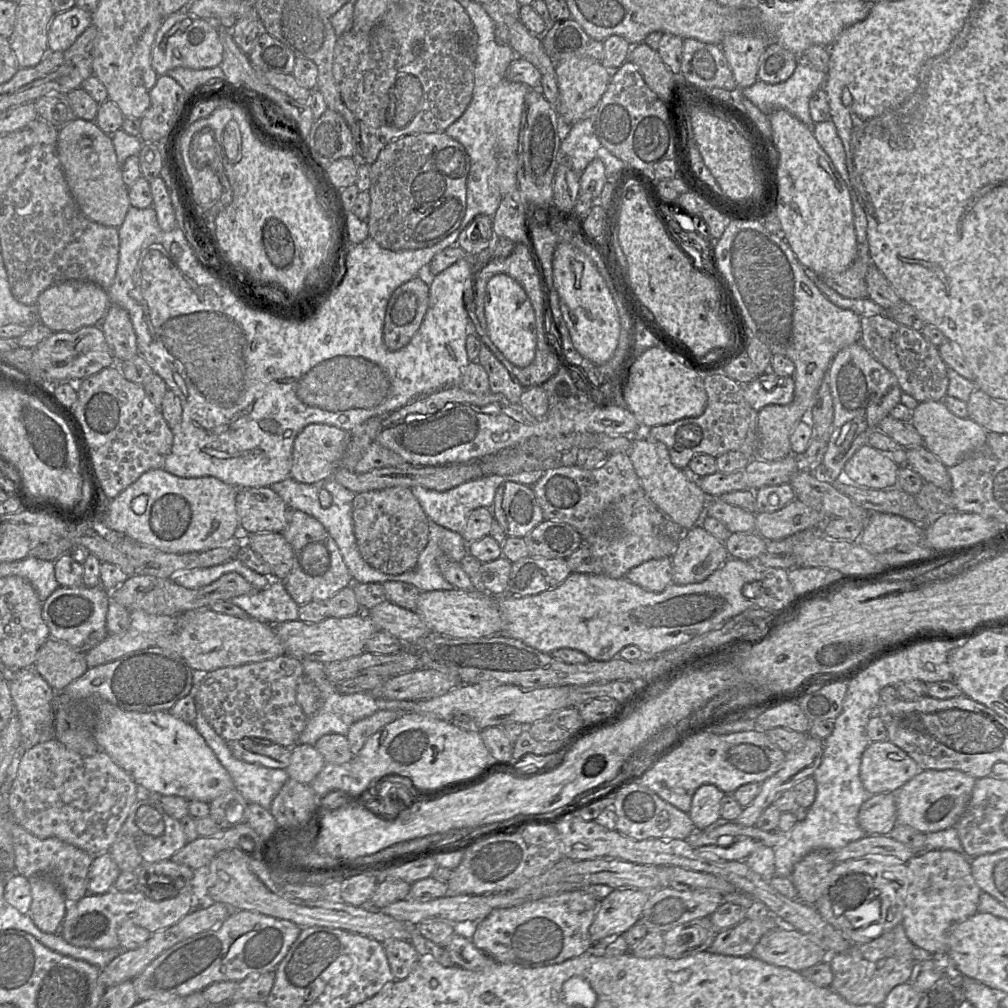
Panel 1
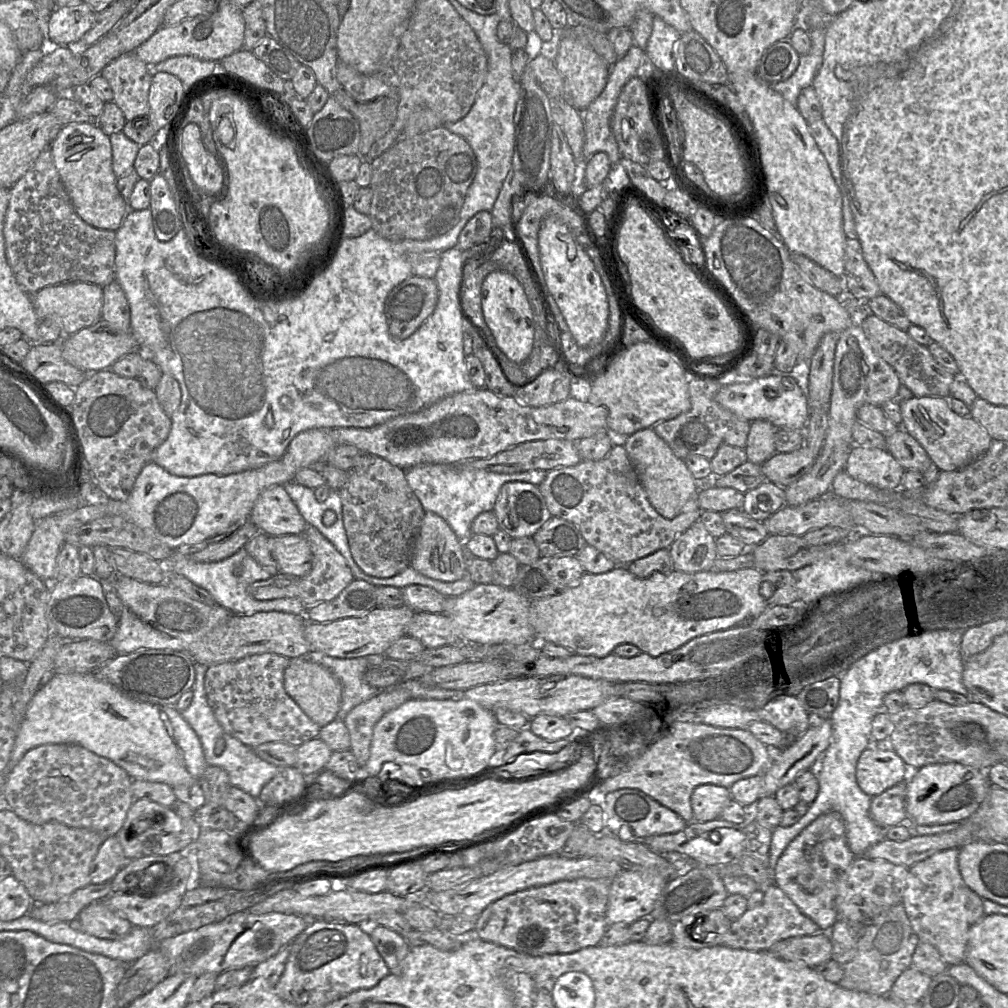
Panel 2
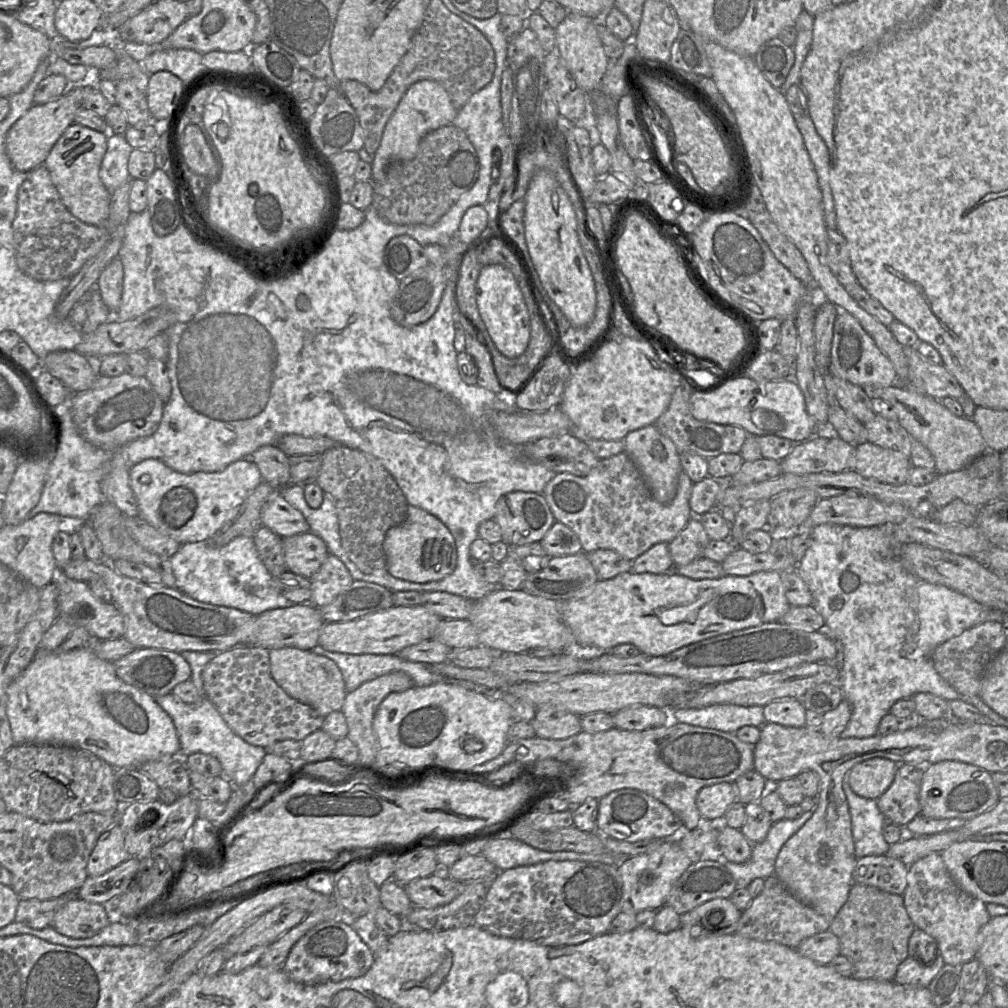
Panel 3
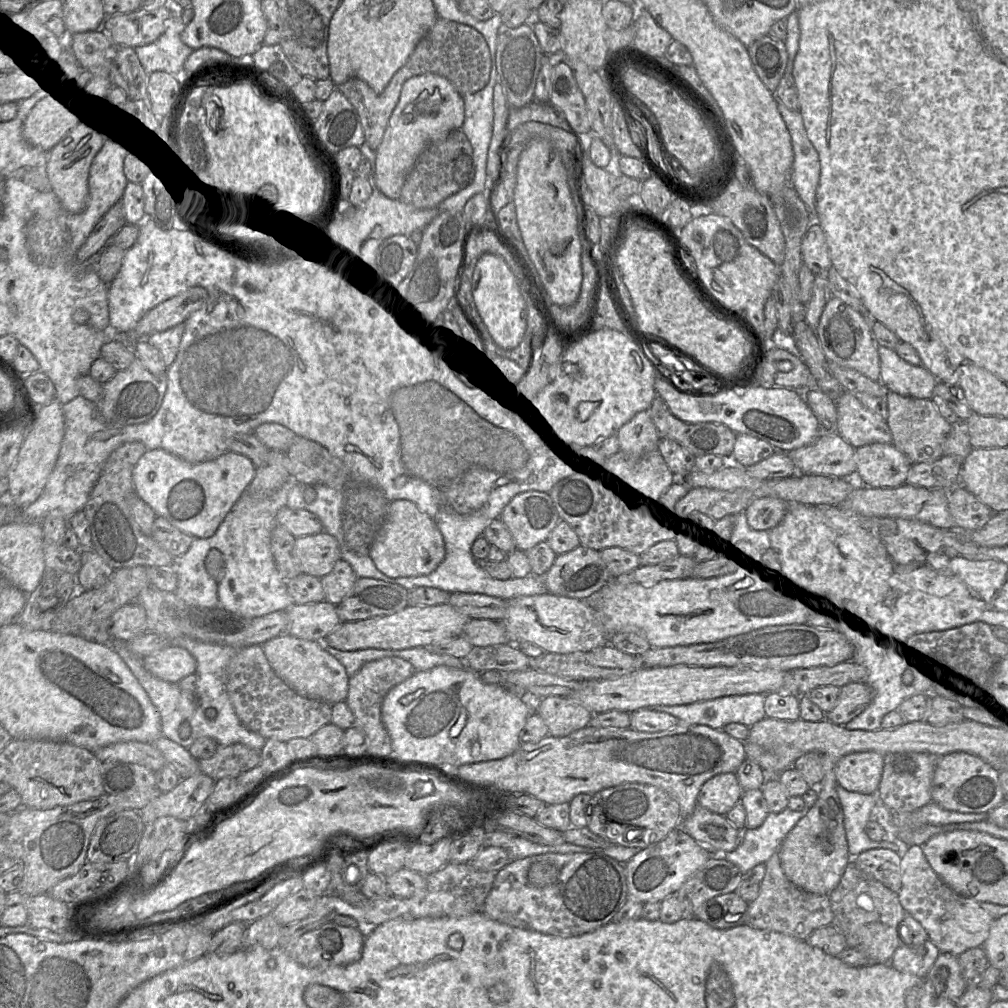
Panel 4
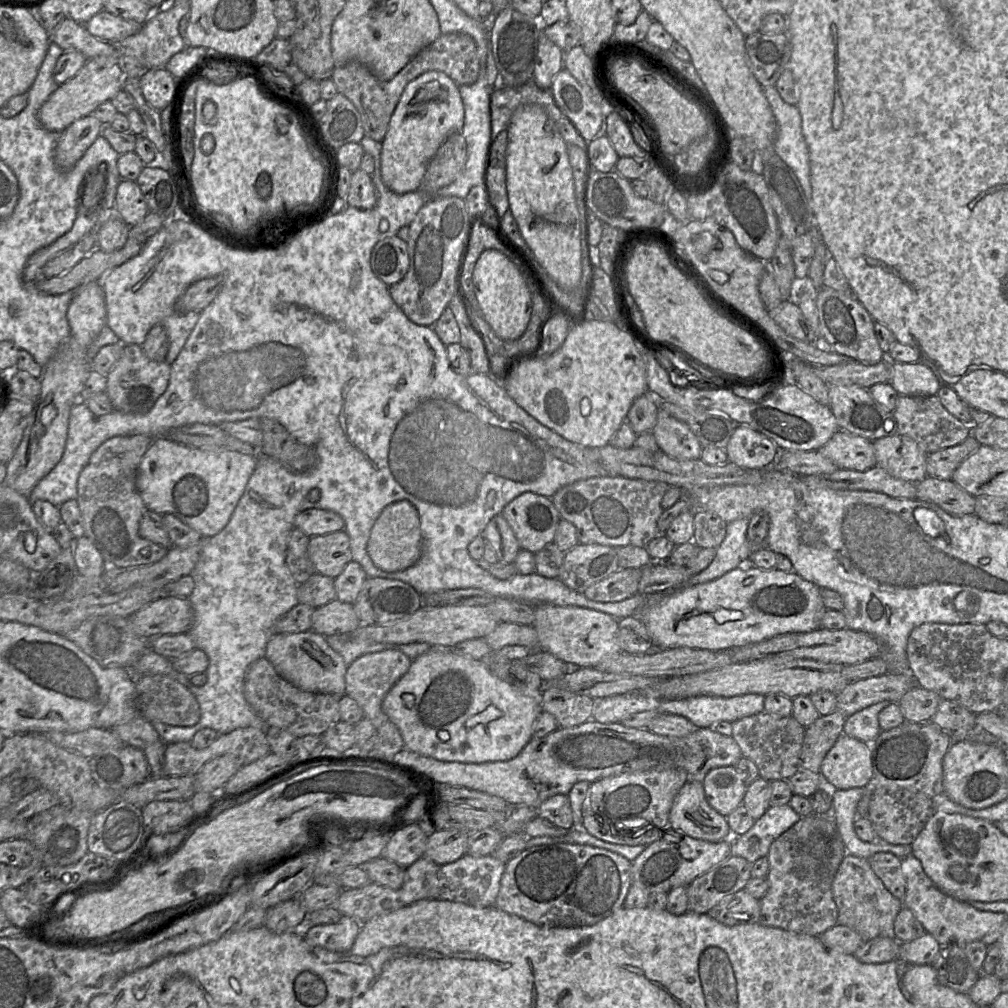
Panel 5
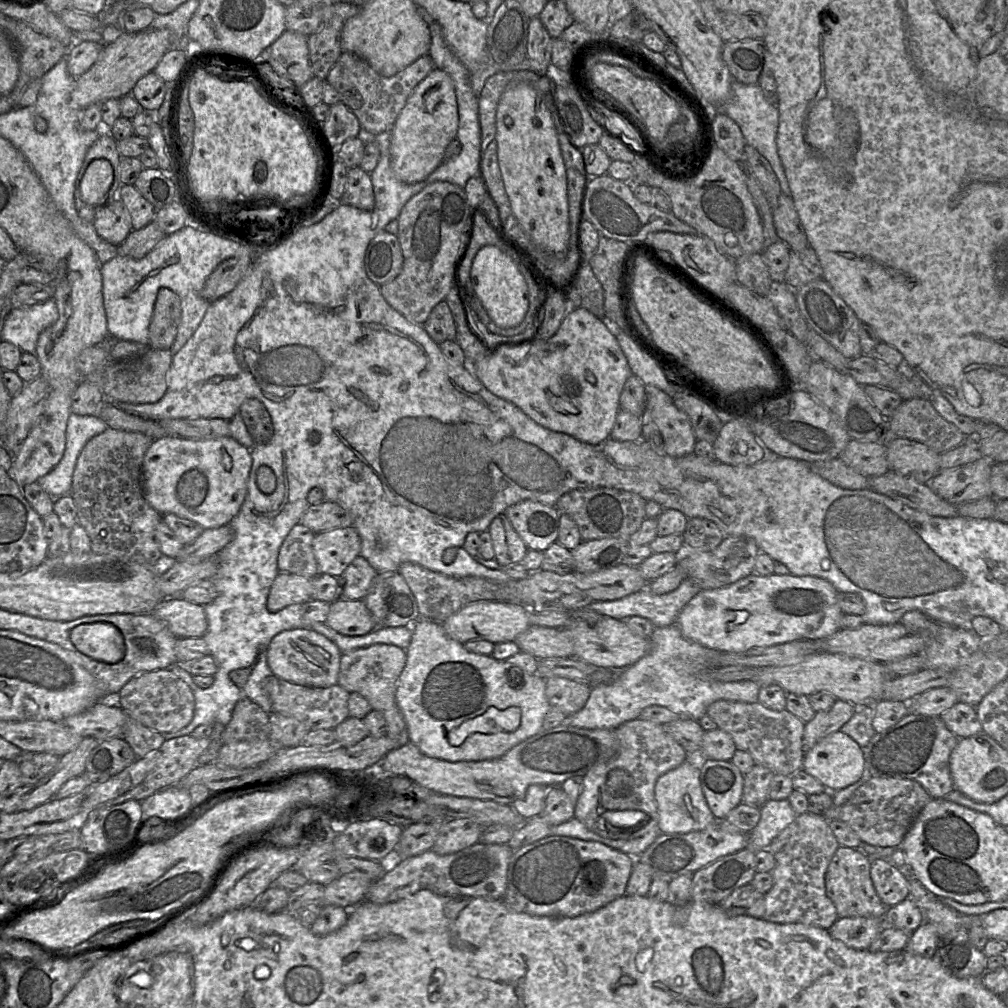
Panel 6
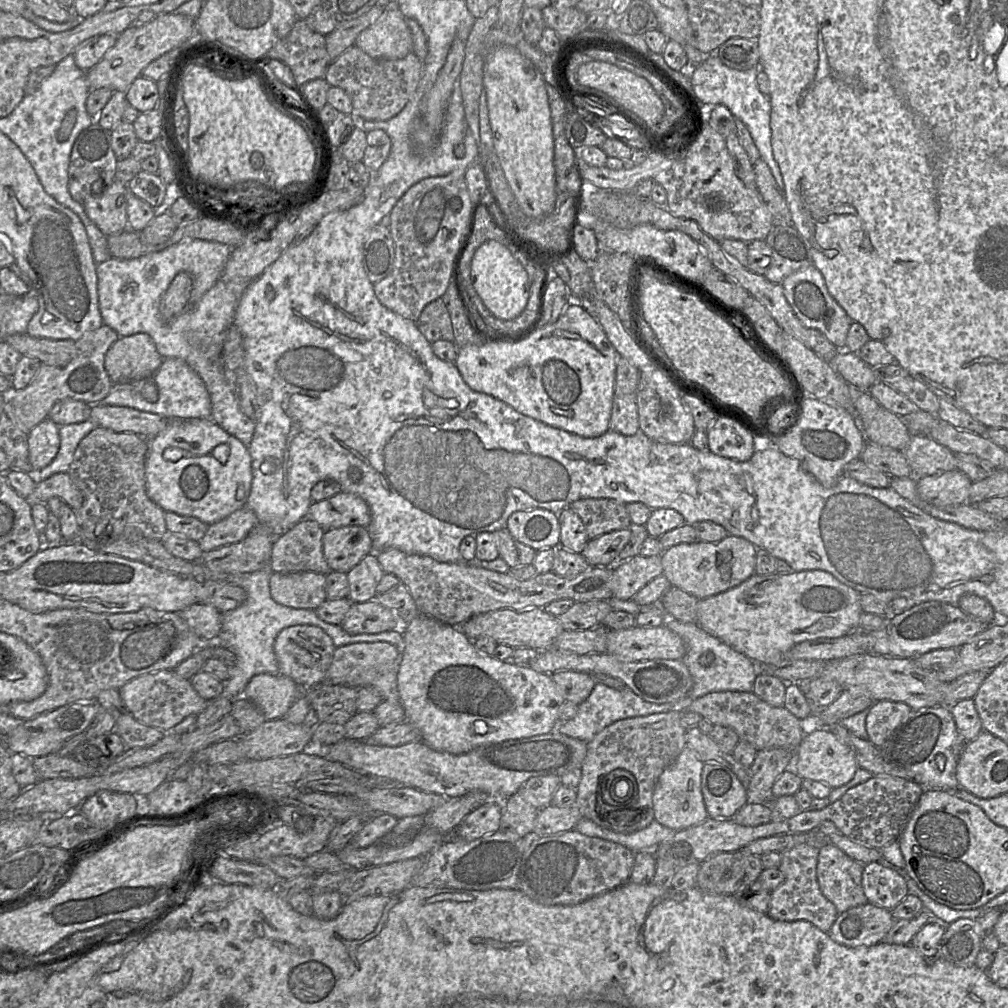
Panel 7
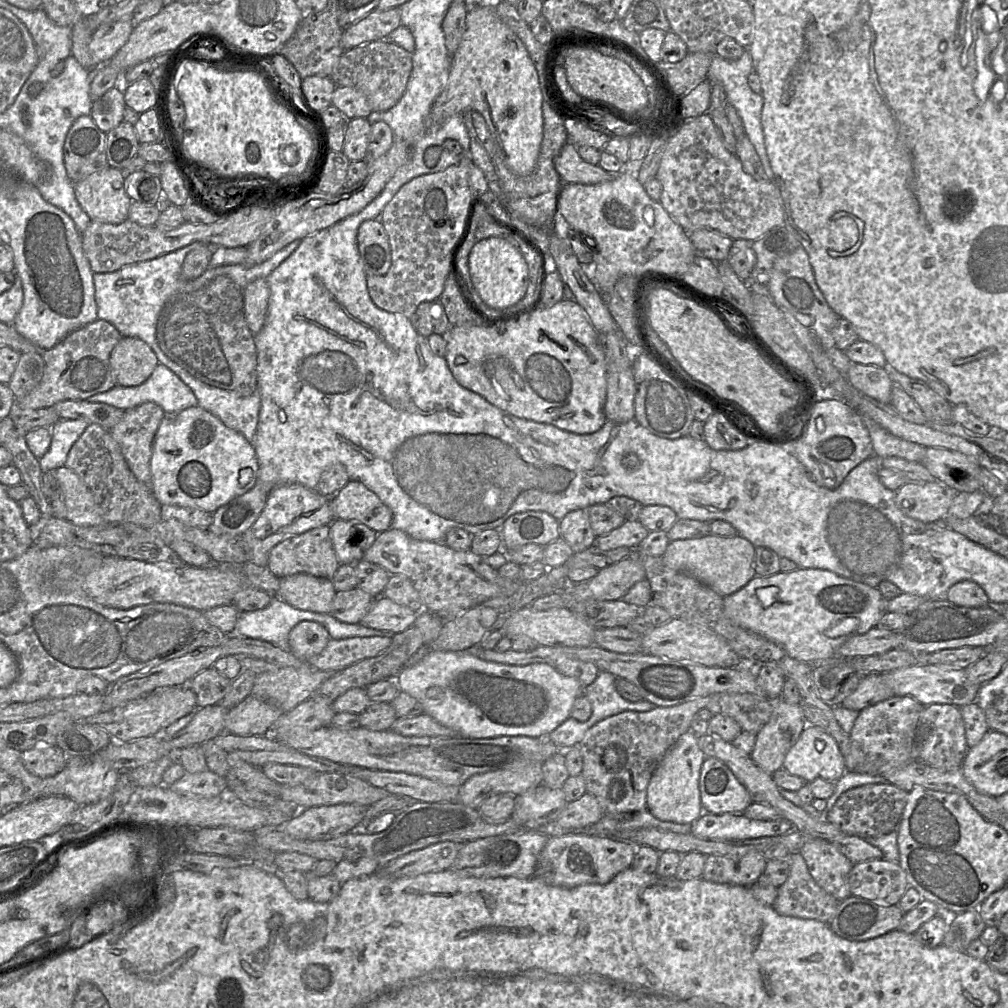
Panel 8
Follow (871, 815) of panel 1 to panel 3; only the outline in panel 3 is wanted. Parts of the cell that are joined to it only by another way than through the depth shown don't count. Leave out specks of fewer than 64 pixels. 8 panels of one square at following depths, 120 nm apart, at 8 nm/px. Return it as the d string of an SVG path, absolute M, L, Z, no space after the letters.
M899 764L889 788L877 799L886 820L905 827L920 814L919 793L925 766Z

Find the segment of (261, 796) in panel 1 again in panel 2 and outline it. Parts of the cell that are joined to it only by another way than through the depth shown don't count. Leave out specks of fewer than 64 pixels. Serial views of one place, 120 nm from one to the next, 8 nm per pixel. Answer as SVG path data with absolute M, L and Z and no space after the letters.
M195 662L194 669L195 680L191 689L193 692L192 702L186 710L179 712L199 737L207 764L224 769L229 776L232 786L235 786L248 793L253 798L258 799L262 788L277 773L277 767L262 760L255 754L252 748L224 731L220 723L217 721L207 700L204 687L207 666Z

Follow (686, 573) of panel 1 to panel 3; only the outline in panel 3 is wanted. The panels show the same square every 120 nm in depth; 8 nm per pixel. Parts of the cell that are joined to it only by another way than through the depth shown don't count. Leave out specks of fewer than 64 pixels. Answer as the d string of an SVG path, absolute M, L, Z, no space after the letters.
M693 515L681 532L668 544L674 566L684 566L702 558L709 541L700 518Z

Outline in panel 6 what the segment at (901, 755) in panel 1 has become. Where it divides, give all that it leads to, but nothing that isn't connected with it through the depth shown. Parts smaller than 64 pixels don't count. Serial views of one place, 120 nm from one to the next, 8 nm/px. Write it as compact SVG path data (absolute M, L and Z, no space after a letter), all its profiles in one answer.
M839 730L827 735L805 752L802 770L816 778L827 791L836 792L857 782L864 775L864 751L851 737Z

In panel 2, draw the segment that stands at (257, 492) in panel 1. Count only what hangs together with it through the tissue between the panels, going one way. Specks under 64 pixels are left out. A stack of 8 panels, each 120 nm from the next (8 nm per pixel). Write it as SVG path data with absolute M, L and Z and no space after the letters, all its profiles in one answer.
M273 485L259 495L249 520L268 536L303 534L307 528L304 518L283 485Z

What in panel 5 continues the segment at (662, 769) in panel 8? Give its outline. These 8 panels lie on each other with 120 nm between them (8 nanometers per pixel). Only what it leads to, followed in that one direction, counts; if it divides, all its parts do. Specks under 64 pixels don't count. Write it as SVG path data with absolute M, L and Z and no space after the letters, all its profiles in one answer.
M688 780L676 795L669 813L669 827L709 842L720 842L732 836L726 817L708 804L702 782L694 780Z

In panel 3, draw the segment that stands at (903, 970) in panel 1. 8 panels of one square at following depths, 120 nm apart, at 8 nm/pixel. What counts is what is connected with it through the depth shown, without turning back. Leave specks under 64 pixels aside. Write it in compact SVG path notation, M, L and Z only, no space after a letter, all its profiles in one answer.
M853 884L851 886L847 901L839 910L837 915L834 917L829 927L829 930L833 934L835 934L837 938L839 939L840 955L844 955L845 957L847 957L853 965L852 977L858 980L872 979L872 980L878 980L878 981L894 981L899 965L909 956L908 943L915 929L916 929L916 926L914 925L913 921L911 920L904 906L903 895L891 894L883 890L880 890L876 887L863 885L863 884Z

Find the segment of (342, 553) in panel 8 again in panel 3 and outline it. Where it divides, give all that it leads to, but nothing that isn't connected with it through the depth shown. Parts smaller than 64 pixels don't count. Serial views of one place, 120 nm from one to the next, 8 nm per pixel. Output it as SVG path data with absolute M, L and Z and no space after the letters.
M308 531L283 539L283 554L288 572L312 578L329 556L325 542Z

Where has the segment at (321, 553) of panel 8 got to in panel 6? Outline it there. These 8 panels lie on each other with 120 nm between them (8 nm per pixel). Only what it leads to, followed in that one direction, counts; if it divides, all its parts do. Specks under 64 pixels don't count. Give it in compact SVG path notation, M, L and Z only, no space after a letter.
M296 524L283 541L278 555L280 572L297 574L313 579L320 574L313 552L316 534L301 524Z

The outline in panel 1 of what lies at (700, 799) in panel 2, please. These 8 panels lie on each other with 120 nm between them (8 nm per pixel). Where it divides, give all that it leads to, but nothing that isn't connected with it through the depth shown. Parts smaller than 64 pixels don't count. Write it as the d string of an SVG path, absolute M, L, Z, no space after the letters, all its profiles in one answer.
M712 784L700 786L693 794L688 812L696 830L705 830L720 821L724 792Z

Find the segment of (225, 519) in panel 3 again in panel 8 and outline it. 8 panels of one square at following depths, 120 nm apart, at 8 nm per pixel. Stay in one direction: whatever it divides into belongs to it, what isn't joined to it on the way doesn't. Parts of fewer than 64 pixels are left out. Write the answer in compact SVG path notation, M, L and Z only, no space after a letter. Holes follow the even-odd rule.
M196 405L180 412L165 413L154 438L150 468L151 490L162 505L195 508L213 514L257 483L258 460L253 443L243 434ZM243 468L252 469L247 484L239 482Z

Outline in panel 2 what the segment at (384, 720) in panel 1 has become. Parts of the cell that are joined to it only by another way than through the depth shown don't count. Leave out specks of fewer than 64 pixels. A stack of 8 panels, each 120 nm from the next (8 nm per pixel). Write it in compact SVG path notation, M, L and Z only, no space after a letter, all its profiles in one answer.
M391 686L377 696L355 706L344 719L350 735L350 750L360 767L365 766L370 757L373 729L376 723L389 711L398 708L411 699L408 689Z

